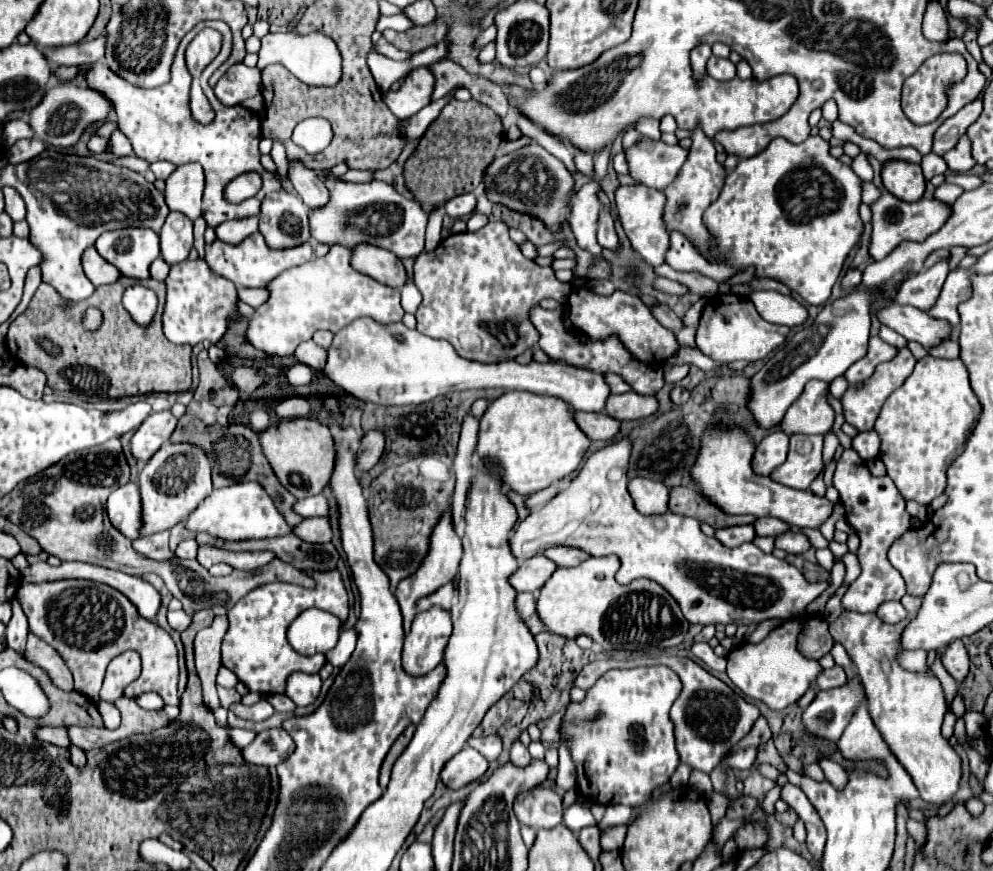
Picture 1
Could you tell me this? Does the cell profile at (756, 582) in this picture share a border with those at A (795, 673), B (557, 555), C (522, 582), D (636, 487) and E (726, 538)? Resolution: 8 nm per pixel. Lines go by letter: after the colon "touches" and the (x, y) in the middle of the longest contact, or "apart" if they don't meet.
A: touches (792, 620)
B: touches (569, 547)
C: touches (532, 556)
D: touches (637, 508)
E: touches (728, 546)

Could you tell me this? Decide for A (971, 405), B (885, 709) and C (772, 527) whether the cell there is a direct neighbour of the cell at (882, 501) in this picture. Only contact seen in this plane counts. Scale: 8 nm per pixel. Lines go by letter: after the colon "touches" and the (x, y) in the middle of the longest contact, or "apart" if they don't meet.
A: touches (896, 487)
B: touches (858, 612)
C: apart

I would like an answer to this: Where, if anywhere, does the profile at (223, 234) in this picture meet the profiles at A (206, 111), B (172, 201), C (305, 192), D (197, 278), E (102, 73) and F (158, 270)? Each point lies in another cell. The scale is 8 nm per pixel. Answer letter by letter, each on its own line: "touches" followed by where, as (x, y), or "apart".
A: apart
B: apart
C: apart
D: apart
E: touches (236, 219)
F: apart

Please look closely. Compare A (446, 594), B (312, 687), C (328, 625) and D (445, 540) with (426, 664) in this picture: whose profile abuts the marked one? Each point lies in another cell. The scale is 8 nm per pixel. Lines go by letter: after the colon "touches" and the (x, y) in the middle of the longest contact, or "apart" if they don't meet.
A: touches (435, 606)
B: apart
C: apart
D: touches (411, 623)

